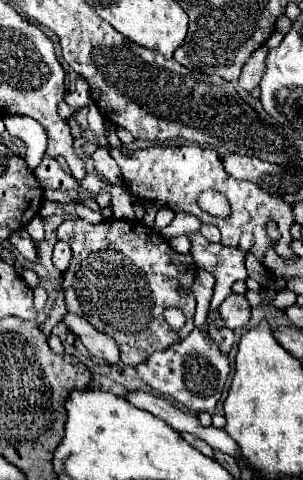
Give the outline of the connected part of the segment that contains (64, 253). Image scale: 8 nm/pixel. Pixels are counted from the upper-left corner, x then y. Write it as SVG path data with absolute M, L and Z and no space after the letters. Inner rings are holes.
M58 241L58 243L54 245L54 255L52 255L54 267L56 267L58 271L66 271L66 269L68 269L68 263L70 263L70 255L72 255L70 245L64 243L64 241Z

